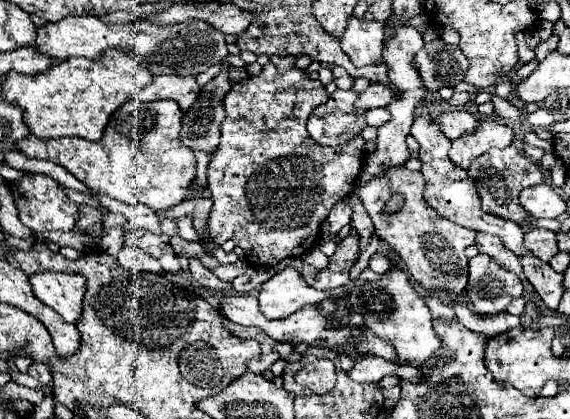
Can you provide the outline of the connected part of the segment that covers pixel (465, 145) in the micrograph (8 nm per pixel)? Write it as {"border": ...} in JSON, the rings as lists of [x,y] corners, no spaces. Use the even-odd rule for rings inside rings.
{"border":[[[479,120],[475,132],[467,132],[459,140],[453,140],[449,158],[455,162],[455,166],[467,170],[471,160],[489,148],[507,148],[513,142],[513,136],[515,132],[507,124],[499,124],[495,120]]]}

